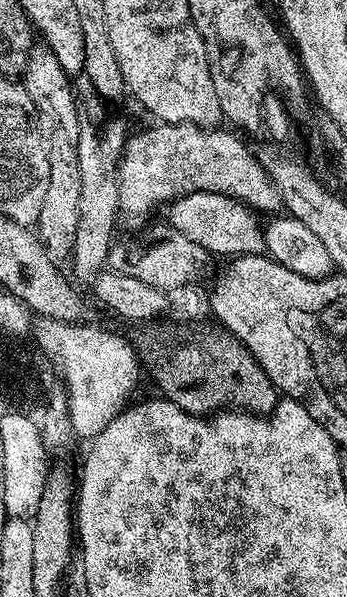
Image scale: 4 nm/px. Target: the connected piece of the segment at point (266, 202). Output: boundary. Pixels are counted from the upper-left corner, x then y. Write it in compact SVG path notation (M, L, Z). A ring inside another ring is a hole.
M159 122L158 127L150 127L147 131L142 131L139 135L131 134L126 140L126 147L122 150L122 160L118 166L118 184L120 185L120 201L118 202L119 212L123 216L126 215L130 219L142 219L150 210L153 209L157 203L163 205L169 204L171 201L178 198L179 195L191 195L194 191L218 191L222 195L228 195L231 199L235 199L245 206L253 209L255 212L263 213L262 211L274 211L270 213L278 213L283 210L282 198L278 192L278 186L272 181L272 177L266 172L266 167L263 165L261 158L257 154L246 148L246 143L241 139L241 134L235 133L233 130L222 131L223 129L207 129L205 127L198 127L194 123L163 123Z

